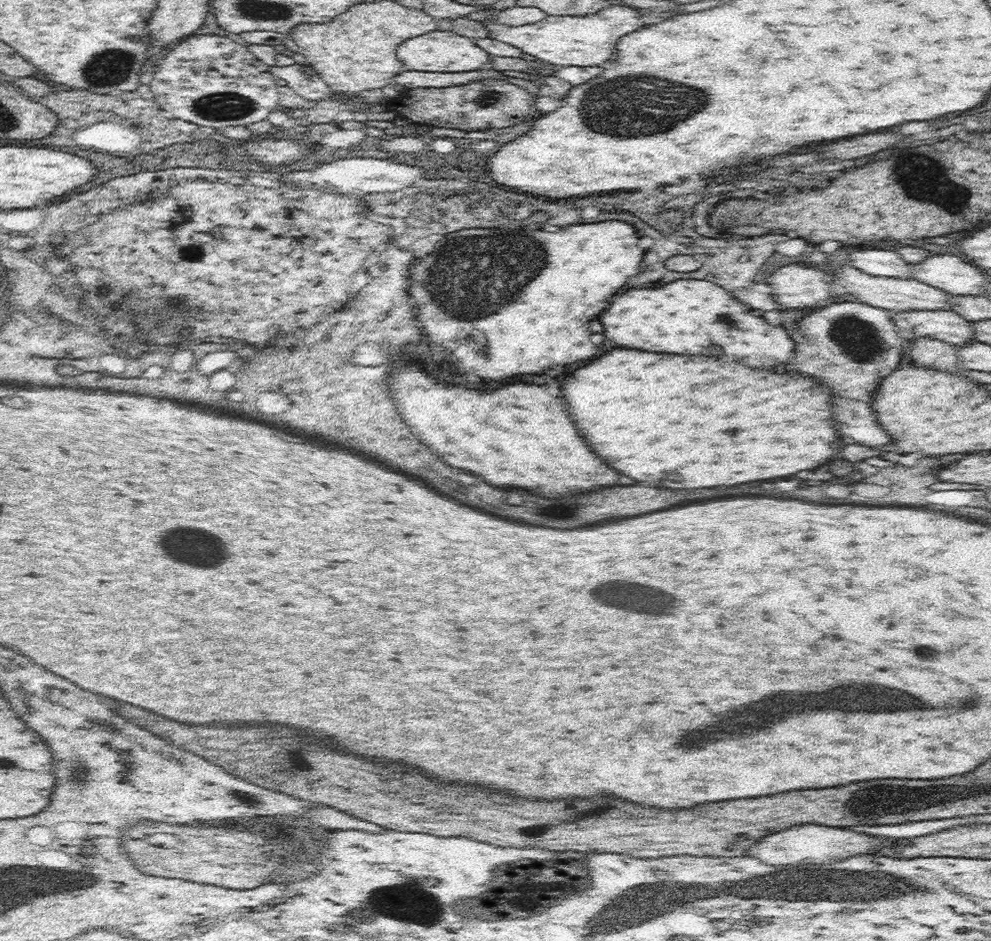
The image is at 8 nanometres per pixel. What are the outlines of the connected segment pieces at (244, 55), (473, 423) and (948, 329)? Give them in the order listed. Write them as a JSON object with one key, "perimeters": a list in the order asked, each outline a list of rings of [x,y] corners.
{"perimeters":[[[[218,34],[190,35],[179,41],[169,53],[153,66],[154,75],[149,88],[163,113],[181,118],[198,126],[219,129],[226,126],[244,126],[266,119],[272,110],[280,109],[280,96],[275,76],[270,67],[260,61],[247,47]]],[[[396,364],[390,376],[390,392],[394,396],[402,420],[410,426],[410,430],[416,436],[420,436],[422,442],[442,462],[472,472],[476,476],[482,476],[494,488],[502,488],[502,490],[516,488],[516,490],[528,490],[534,496],[554,498],[562,494],[574,494],[574,492],[584,494],[584,492],[616,486],[618,472],[606,466],[606,462],[600,460],[590,450],[590,446],[580,436],[564,400],[552,396],[546,390],[548,390],[546,386],[512,384],[498,390],[490,390],[488,394],[482,396],[474,390],[446,386],[438,382],[437,378],[426,376],[422,368],[414,364],[406,364],[406,370],[402,364]]],[[[908,310],[890,317],[906,345],[920,337],[937,338],[955,347],[975,340],[974,325],[954,310]]]]}

